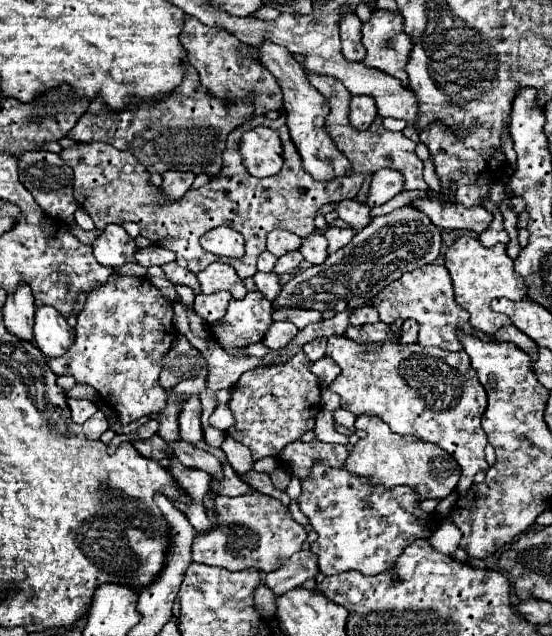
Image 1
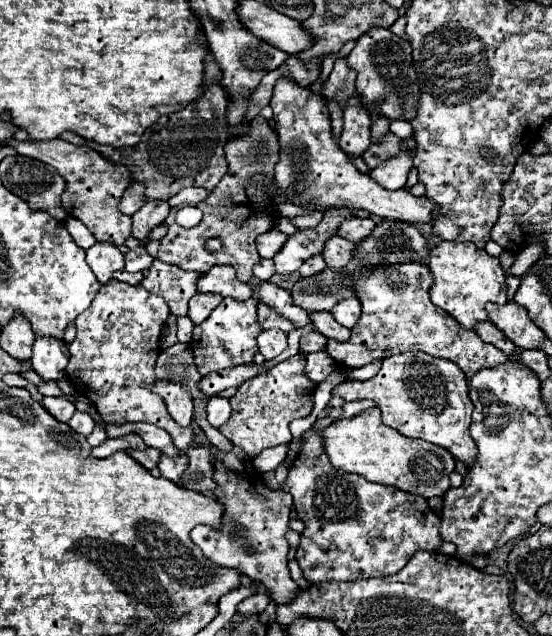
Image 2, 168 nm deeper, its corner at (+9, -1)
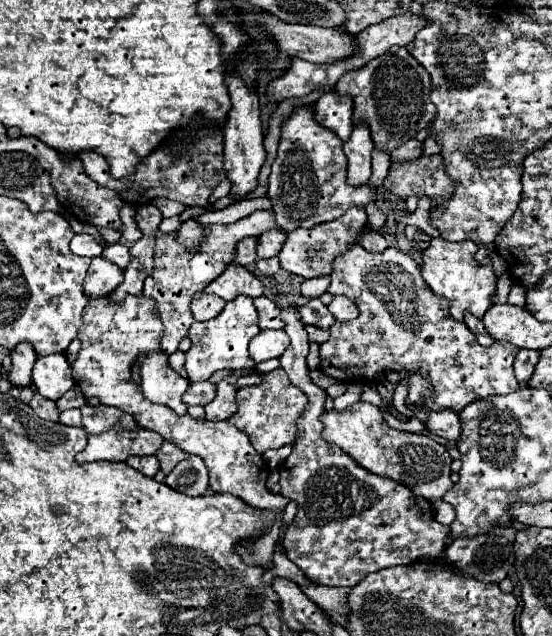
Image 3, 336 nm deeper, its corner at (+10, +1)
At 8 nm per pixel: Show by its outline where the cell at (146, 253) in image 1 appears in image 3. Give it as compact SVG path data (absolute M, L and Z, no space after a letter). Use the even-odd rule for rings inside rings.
M112 244L112 246L104 248L102 256L108 258L110 262L114 262L116 266L120 266L124 270L128 266L128 262L130 262L130 248L124 246L124 244Z

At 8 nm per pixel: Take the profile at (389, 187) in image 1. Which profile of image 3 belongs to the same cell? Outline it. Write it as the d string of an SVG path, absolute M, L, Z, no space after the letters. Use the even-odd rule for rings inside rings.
M408 140L404 146L392 150L390 158L392 158L392 162L412 162L412 160L420 158L420 154L422 154L422 142Z

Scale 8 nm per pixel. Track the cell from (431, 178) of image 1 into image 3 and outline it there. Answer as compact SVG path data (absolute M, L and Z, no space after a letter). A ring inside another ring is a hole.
M422 196L418 199L418 206L416 211L409 216L396 217L398 223L405 225L416 226L420 230L423 230L432 238L438 237L440 233L437 228L434 228L429 223L429 211L431 208L431 200L427 196Z

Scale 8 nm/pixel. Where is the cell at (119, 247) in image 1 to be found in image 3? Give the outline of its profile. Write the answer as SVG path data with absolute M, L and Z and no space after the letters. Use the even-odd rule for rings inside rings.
M96 256L96 258L92 258L92 264L84 278L84 292L90 298L106 296L122 282L122 278L124 278L124 274L118 266L112 266L112 262L108 262L106 258Z

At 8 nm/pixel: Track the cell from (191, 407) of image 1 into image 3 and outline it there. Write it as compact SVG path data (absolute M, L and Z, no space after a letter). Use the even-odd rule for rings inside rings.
M158 350L158 352L146 354L138 360L142 362L142 366L140 366L142 394L150 402L172 408L176 414L186 414L182 394L186 392L190 382L186 378L182 378L180 374L172 372L172 368L168 366L166 354Z

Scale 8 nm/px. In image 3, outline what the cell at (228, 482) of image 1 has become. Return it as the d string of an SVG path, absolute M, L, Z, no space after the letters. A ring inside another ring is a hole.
M188 456L182 460L166 478L164 482L186 496L202 496L208 490L208 470L200 456Z

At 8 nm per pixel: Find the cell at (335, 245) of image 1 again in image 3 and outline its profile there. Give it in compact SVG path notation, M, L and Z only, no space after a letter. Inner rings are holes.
M348 246L332 266L332 282L328 286L330 294L344 294L356 302L360 316L352 322L334 324L330 328L330 340L320 344L320 370L326 376L332 376L340 382L370 382L376 372L390 372L398 368L408 368L422 372L434 386L434 394L426 400L428 410L454 408L460 412L466 404L476 398L486 398L494 394L510 394L520 388L520 382L514 376L512 364L518 354L518 348L508 342L494 342L490 348L484 348L476 342L474 334L456 322L448 314L448 300L434 294L420 276L420 264L398 248L386 248L384 252L370 254L362 246Z

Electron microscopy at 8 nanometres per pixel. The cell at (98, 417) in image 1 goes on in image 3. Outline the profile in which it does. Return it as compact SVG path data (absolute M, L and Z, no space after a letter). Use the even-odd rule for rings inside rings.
M64 410L60 414L60 422L66 426L82 426L82 414L80 410Z

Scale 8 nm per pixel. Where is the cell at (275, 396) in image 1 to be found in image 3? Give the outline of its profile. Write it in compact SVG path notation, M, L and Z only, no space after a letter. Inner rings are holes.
M276 368L268 374L262 374L262 382L256 386L244 386L236 394L238 412L228 418L238 430L248 434L252 446L258 454L264 454L270 448L282 448L286 444L294 444L296 440L296 418L302 414L306 406L306 398L292 382L282 368Z

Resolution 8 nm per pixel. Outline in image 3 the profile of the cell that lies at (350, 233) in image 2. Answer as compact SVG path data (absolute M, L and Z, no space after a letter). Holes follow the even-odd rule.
M362 230L360 238L356 242L360 246L364 246L368 252L382 252L384 248L388 248L388 242L384 240L384 236L374 230Z

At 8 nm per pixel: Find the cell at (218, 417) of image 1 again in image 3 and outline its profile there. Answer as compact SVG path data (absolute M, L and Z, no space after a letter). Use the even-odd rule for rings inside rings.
M236 372L218 384L216 398L208 406L204 406L208 420L226 420L236 412L236 380L242 374L244 372Z

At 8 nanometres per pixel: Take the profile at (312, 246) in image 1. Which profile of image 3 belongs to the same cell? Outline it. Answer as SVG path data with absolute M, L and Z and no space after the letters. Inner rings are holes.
M324 276L324 278L308 278L302 284L302 294L310 296L310 298L318 298L318 296L322 296L326 292L328 284L330 284L328 276Z

